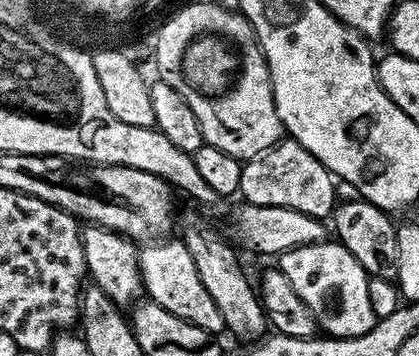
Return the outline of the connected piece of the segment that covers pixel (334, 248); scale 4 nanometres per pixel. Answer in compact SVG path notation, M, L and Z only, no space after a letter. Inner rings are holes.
M324 240L298 246L278 255L277 268L293 284L293 292L313 312L316 327L332 338L352 338L369 332L377 321L369 304L369 275L338 240Z

